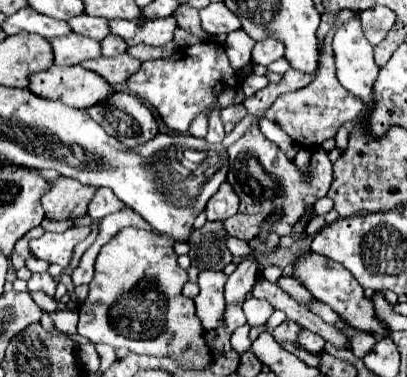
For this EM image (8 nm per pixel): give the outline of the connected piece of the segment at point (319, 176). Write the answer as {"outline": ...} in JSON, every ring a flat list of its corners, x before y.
{"outline":[[257,126,249,128,247,134,239,142,229,146,227,152,229,152,227,182,237,192,241,204,239,204,239,212,235,216,223,220,223,226,231,236,245,240,245,242,257,236,259,224,273,208,283,210,283,218,281,218,281,222,277,222,273,226,273,232,277,232,279,236,289,234,293,224,303,216,305,204,315,204,319,198,323,198,333,180,331,178,331,160,327,156,327,150,317,148,317,152,313,152,313,156,311,156,313,178,305,180,305,176,295,168,295,164,273,142,269,142]]}

